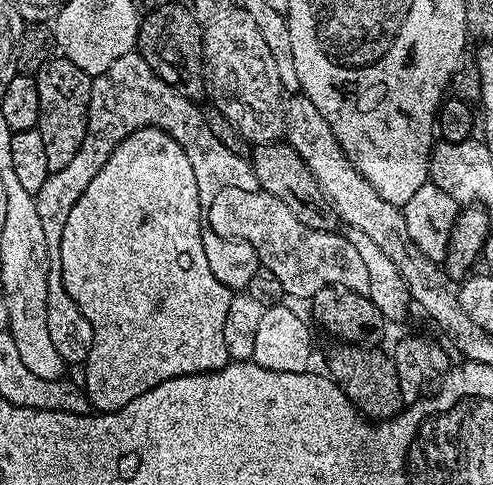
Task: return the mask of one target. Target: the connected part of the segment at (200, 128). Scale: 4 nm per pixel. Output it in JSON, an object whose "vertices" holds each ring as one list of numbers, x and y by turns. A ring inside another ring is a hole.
{"vertices":[[138,52,125,54,113,67,98,74,91,82,95,90,95,109,87,109,87,120,91,122,91,137,85,137,81,143,81,151,73,155,75,177,67,177,67,181,47,181,41,191,35,194,37,215,41,218,41,228,45,231,45,243,50,253,55,253,55,245,61,247,61,231,65,231,65,219,69,219,69,211,73,211,73,203,81,199,81,191,93,183,93,175,101,171,105,159,126,137,133,135,138,129,160,129,169,134,189,155,189,163,193,163,193,175,197,175,199,200,210,203,215,195,225,187,241,187,241,191,259,189,257,175,246,157,238,157,225,147,216,136,209,131,207,121,203,117,203,109,192,98,183,97,173,87,169,87,155,74,140,57]]}

